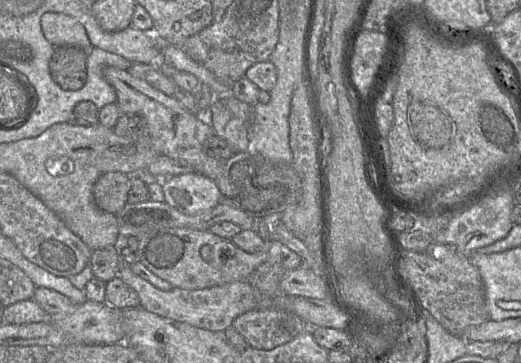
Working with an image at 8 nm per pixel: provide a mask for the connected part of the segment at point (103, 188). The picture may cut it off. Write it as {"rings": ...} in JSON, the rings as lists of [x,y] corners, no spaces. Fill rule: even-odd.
{"rings":[[[122,172],[102,174],[94,184],[93,194],[98,207],[117,214],[127,204],[129,176]]]}

